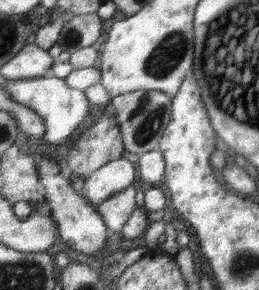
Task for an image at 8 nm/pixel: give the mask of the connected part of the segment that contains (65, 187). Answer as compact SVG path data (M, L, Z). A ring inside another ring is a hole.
M44 157L39 164L39 184L47 192L46 206L58 228L59 239L71 251L96 257L106 246L106 238L110 235L106 222L94 207L91 207L80 191L72 186L60 164L54 158Z

